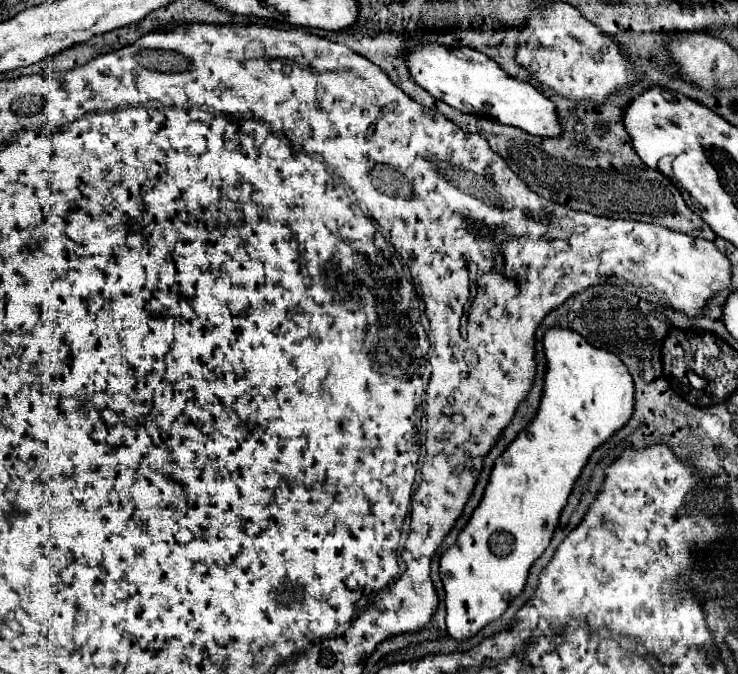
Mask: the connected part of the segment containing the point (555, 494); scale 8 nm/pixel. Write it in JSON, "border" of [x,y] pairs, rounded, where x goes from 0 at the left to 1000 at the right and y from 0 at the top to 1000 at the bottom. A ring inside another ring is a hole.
{"border":[[[748,487],[737,496],[737,522],[743,552],[726,620],[699,647],[678,682],[672,682],[653,745],[623,789],[618,810],[604,816],[596,828],[596,858],[604,875],[604,932],[615,950],[634,950],[648,941],[659,926],[683,911],[691,890],[707,881],[715,846],[745,807],[770,736],[789,694],[797,688],[799,674],[846,635],[859,614],[859,564],[835,525],[805,516],[780,493],[762,487]]]}

